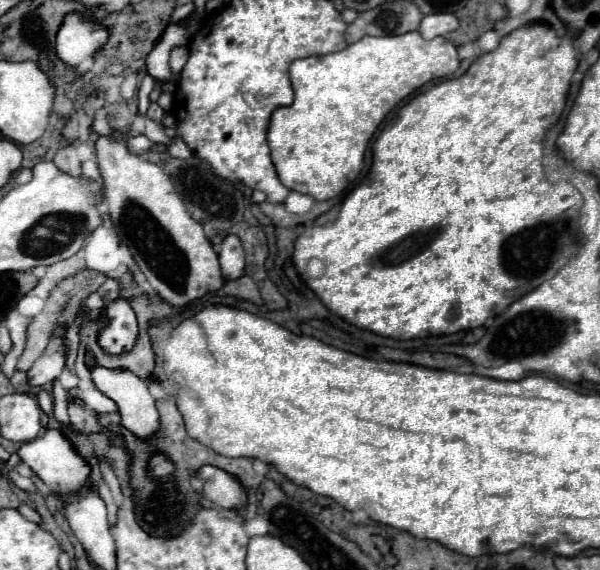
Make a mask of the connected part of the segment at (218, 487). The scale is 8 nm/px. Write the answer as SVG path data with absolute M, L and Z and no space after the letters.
M205 465L205 469L201 469L201 481L203 495L223 509L239 509L247 501L245 489L241 489L241 485L237 485L229 473L221 473L221 469Z

